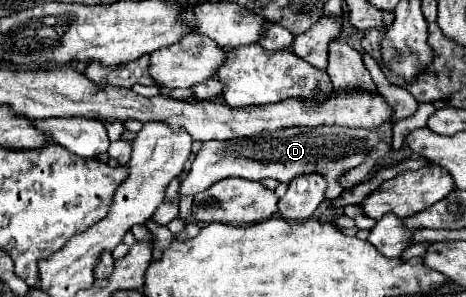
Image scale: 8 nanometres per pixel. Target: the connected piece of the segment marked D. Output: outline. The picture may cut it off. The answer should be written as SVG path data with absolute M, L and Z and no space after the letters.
M392 121L382 123L378 129L362 129L362 127L340 127L340 125L320 125L320 127L286 127L278 131L262 131L256 137L244 139L230 139L230 141L204 141L202 149L198 151L200 159L192 163L190 173L180 183L178 195L174 201L164 201L154 211L154 221L158 225L168 225L172 219L178 217L178 199L184 195L198 195L206 191L220 179L226 177L244 177L244 179L266 179L274 177L278 181L292 181L298 175L306 173L320 173L327 181L324 201L338 198L344 190L338 183L338 177L344 175L348 169L358 167L364 163L374 147L382 141L392 145Z

